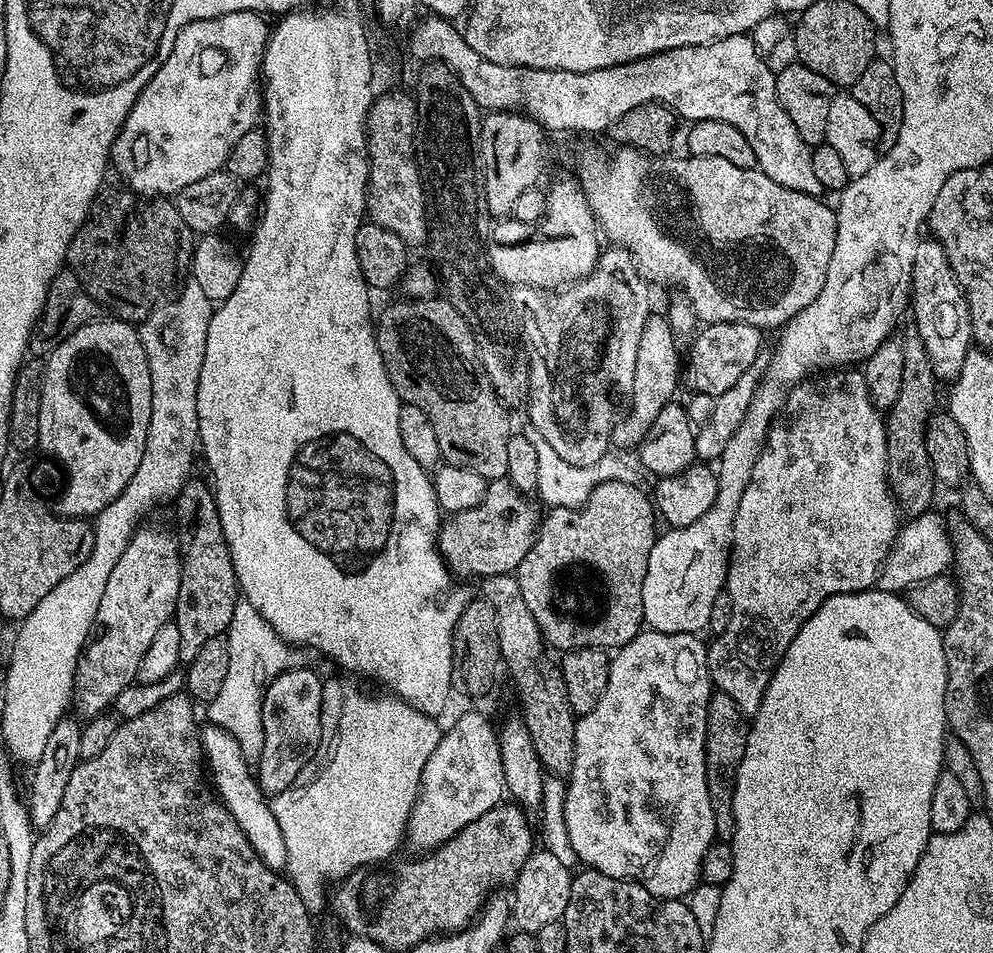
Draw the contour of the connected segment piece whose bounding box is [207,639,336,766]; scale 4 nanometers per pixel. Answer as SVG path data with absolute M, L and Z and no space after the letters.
M280 639L280 646L252 646L254 656L242 656L242 660L230 656L226 679L218 695L207 705L209 720L215 727L226 730L235 738L242 756L250 766L259 763L262 746L265 745L265 731L262 730L261 702L264 692L274 678L290 668L310 668L314 674L327 678L335 675L335 663L314 647L287 645Z

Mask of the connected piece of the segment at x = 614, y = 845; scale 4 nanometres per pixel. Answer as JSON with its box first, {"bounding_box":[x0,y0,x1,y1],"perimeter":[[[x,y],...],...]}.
{"bounding_box":[564,630,716,900],"perimeter":[[[642,630],[630,642],[615,649],[608,666],[606,690],[602,690],[602,698],[598,698],[598,706],[590,710],[590,714],[579,717],[574,734],[574,758],[572,770],[566,777],[564,789],[564,822],[566,834],[570,834],[570,846],[574,846],[574,854],[581,865],[591,871],[601,872],[610,878],[634,880],[641,884],[650,894],[662,900],[678,900],[687,897],[697,884],[701,883],[700,866],[702,854],[716,840],[714,826],[714,810],[710,807],[708,779],[706,770],[706,718],[708,703],[714,691],[712,676],[708,672],[708,644],[700,641],[701,637],[690,633],[660,633],[653,630]]]}

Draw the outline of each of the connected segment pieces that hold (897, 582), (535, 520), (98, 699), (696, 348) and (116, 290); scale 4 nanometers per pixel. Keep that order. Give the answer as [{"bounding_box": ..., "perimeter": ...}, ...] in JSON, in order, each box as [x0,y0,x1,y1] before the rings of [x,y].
[{"bounding_box":[875,510,952,593],"perimeter":[[[936,510],[911,517],[896,533],[896,540],[880,567],[875,587],[882,592],[907,593],[918,582],[926,582],[935,576],[943,576],[952,568],[952,534],[949,521],[943,520]]]},{"bounding_box":[438,479,542,578],"perimeter":[[[509,479],[494,480],[489,483],[486,494],[482,502],[478,502],[478,506],[470,510],[462,510],[451,518],[445,519],[438,533],[438,551],[444,557],[449,573],[456,578],[459,576],[477,576],[477,578],[507,576],[515,573],[522,558],[526,558],[542,519],[541,513],[536,513],[535,506],[528,500],[531,499],[518,492]]]},{"bounding_box":[72,527,180,718],"perimeter":[[[137,527],[133,532],[126,550],[122,550],[122,558],[118,558],[114,565],[114,571],[106,581],[106,590],[102,590],[98,614],[94,614],[94,626],[78,658],[72,704],[84,718],[96,718],[107,713],[118,694],[137,683],[138,666],[150,648],[150,642],[154,642],[154,634],[158,634],[158,630],[162,630],[162,626],[176,615],[180,585],[177,537],[164,528],[144,527]]]},{"bounding_box":[682,322,762,398],"perimeter":[[[718,322],[704,324],[691,337],[692,349],[688,352],[688,362],[682,368],[682,384],[692,392],[701,392],[704,396],[715,398],[722,395],[762,354],[760,348],[761,329],[746,322]]]},{"bounding_box":[66,190,194,322],"perimeter":[[[121,190],[109,200],[104,199],[97,199],[84,220],[84,225],[74,234],[66,264],[71,275],[80,279],[79,287],[97,305],[104,307],[105,304],[115,319],[139,322],[145,320],[153,308],[165,303],[177,291],[182,277],[190,268],[194,233],[190,226],[186,226],[186,222],[182,222],[182,214],[178,214],[171,199],[141,198],[127,190]]]}]

